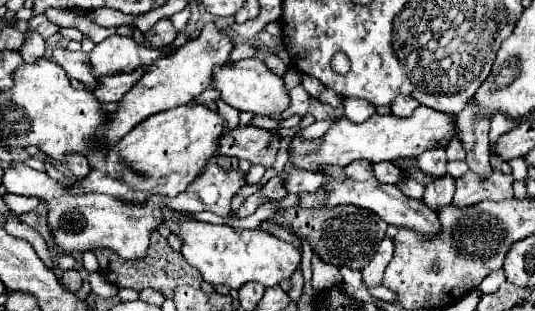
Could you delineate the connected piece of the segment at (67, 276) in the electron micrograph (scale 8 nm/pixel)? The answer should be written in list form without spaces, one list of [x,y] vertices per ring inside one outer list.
[[[64,271],[64,275],[62,275],[62,285],[64,285],[68,291],[76,291],[76,289],[80,289],[82,281],[80,281],[78,271]]]

